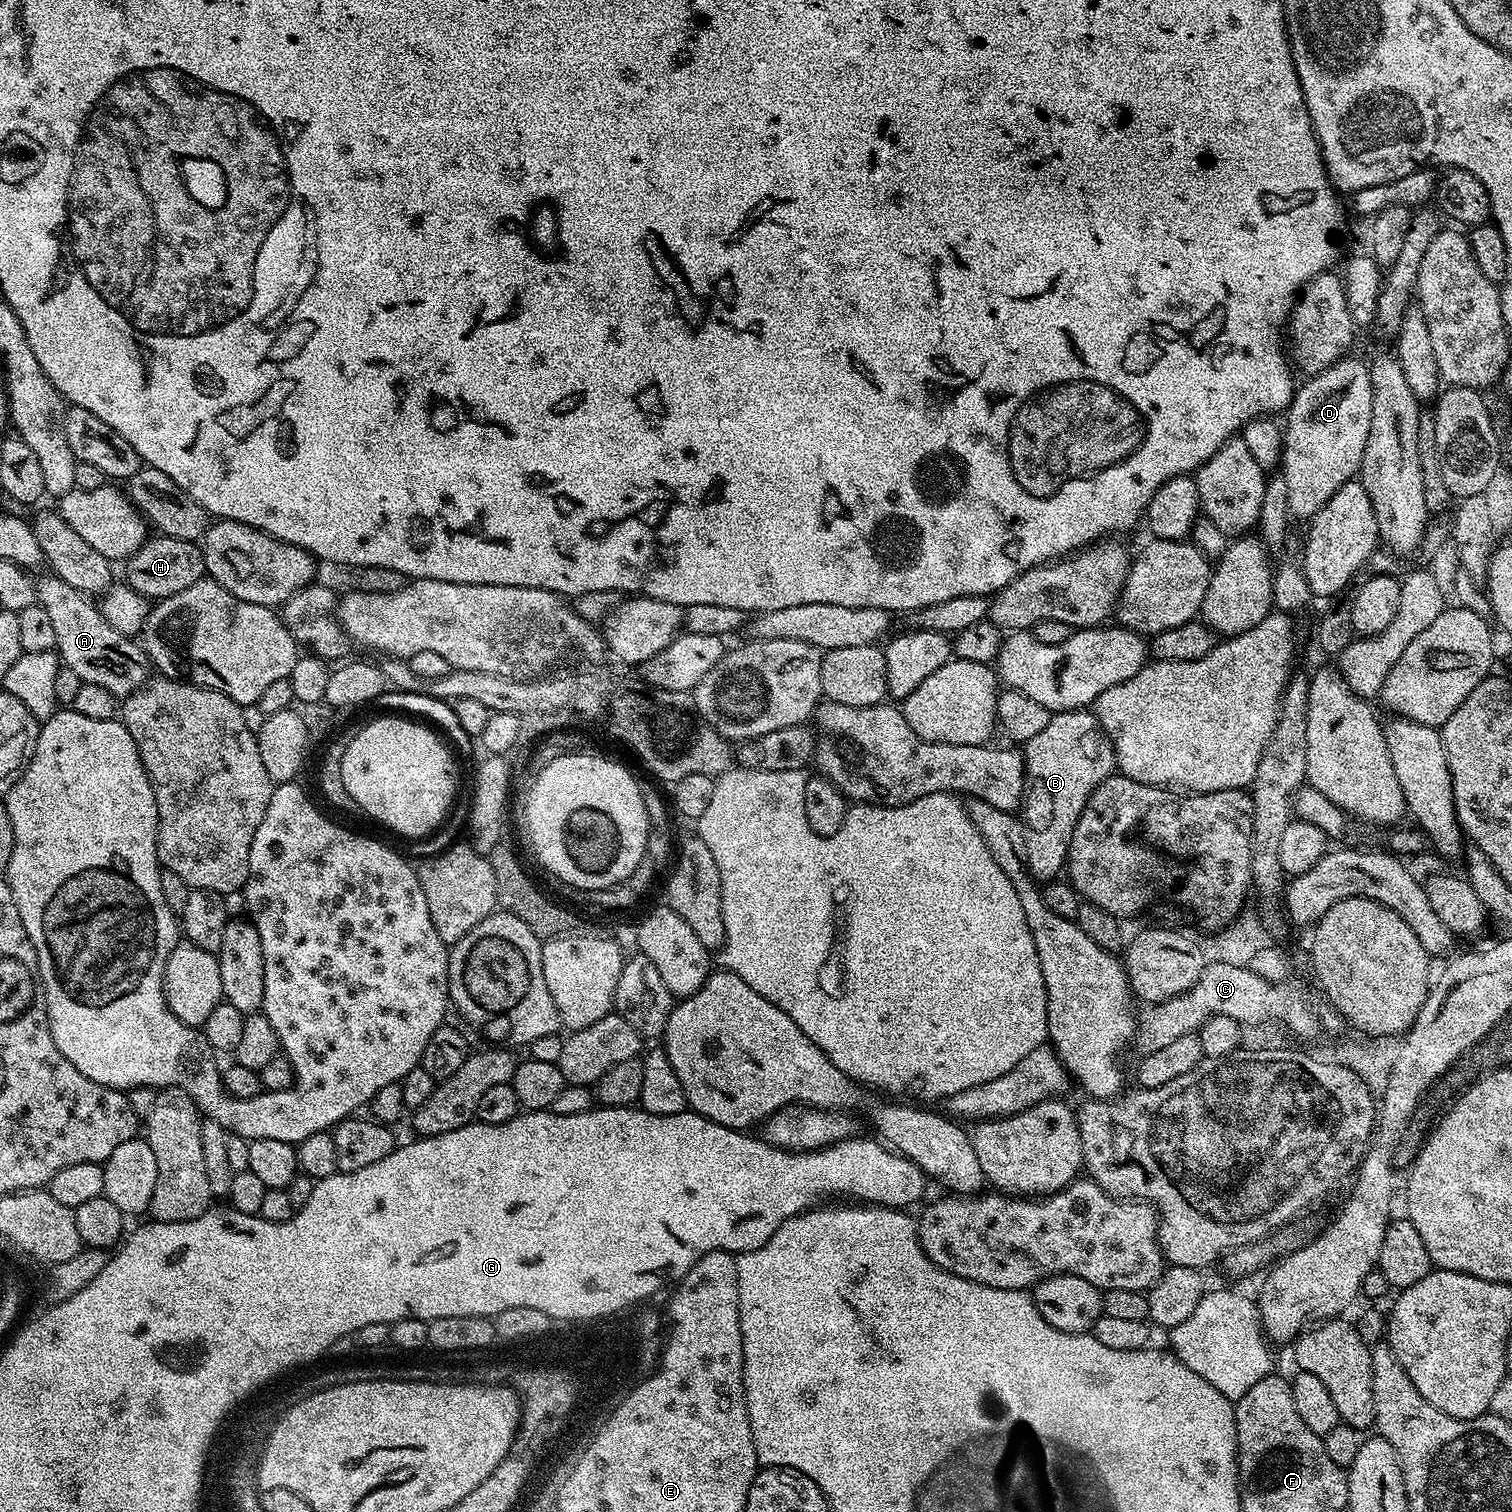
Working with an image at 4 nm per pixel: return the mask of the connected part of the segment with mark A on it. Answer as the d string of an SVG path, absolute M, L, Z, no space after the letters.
M45 574L36 580L36 599L54 625L55 651L63 667L74 670L81 682L102 686L110 694L123 698L149 679L150 661L143 647L133 637L114 630L85 593L74 590L62 578Z

